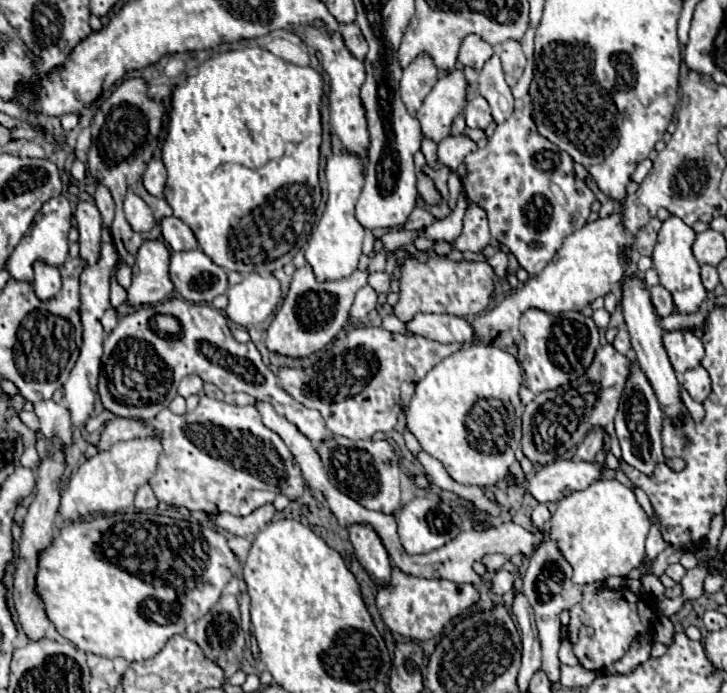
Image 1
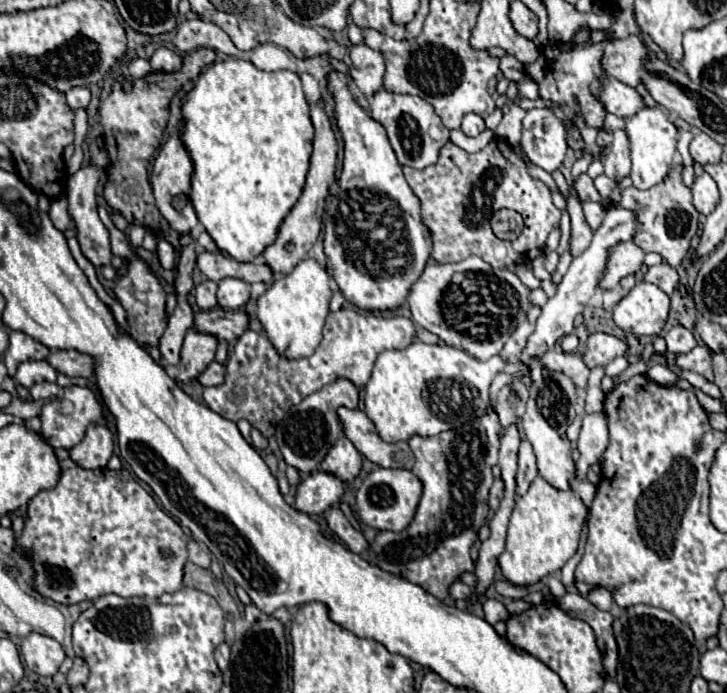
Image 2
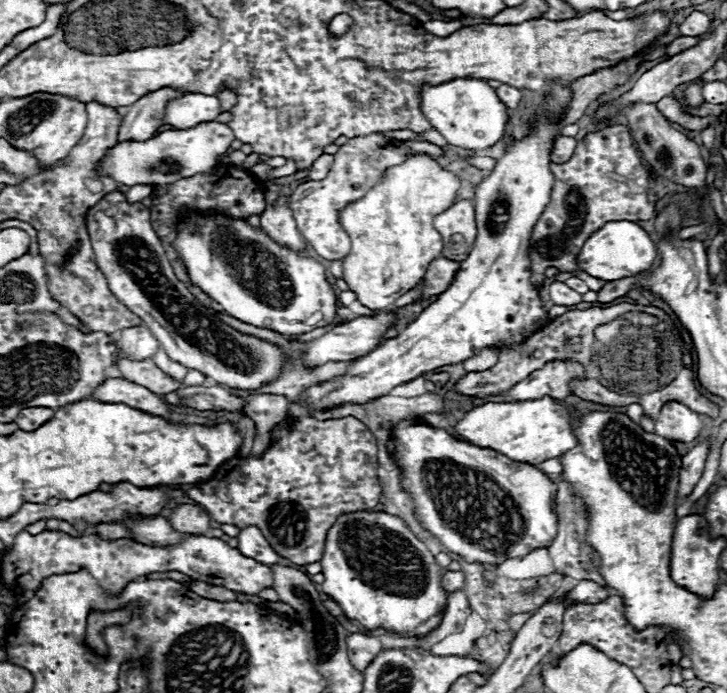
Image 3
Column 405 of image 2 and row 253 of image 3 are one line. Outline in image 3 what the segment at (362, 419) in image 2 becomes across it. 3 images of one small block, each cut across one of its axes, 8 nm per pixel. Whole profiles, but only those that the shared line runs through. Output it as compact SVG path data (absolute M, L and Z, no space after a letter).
M460 200L442 214L434 216L434 228L442 234L442 256L454 262L466 260L476 238L476 220L472 200Z

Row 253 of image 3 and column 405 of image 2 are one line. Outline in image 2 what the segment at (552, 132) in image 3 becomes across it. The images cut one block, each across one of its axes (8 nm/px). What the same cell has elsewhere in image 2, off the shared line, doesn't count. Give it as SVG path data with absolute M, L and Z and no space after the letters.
M374 468L368 478L362 482L356 502L358 502L358 516L364 524L372 526L374 530L392 530L402 532L414 518L422 496L422 484L410 470L388 470L388 468Z

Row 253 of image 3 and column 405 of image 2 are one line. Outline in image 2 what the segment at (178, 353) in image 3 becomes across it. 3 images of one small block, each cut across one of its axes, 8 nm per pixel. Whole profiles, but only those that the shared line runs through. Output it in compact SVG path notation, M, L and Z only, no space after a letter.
M380 88L370 98L370 110L372 110L372 118L378 120L386 128L390 144L402 166L424 168L438 160L440 148L448 142L450 130L442 124L440 116L432 108L432 104L428 104L420 96L396 94L396 92L388 92L386 88Z

